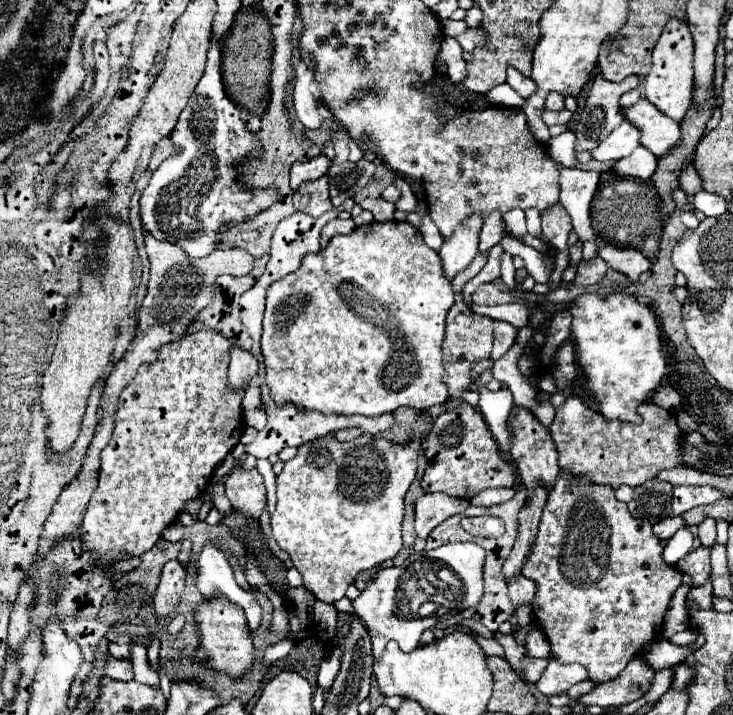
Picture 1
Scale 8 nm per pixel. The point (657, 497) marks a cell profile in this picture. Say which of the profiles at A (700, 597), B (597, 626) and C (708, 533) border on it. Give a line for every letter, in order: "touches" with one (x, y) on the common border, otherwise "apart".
A: apart
B: touches (636, 517)
C: apart

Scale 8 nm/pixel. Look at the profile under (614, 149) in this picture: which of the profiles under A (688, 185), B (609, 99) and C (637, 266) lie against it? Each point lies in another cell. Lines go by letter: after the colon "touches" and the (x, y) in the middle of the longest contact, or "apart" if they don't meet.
A: apart
B: touches (609, 134)
C: apart

